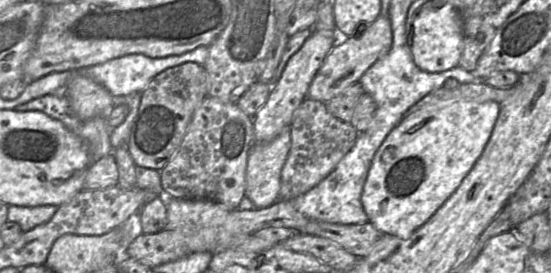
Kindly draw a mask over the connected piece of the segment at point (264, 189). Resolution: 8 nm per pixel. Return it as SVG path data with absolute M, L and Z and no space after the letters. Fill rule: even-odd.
M286 127L270 142L253 143L246 167L247 196L256 209L279 200L281 172L291 145L291 127Z

